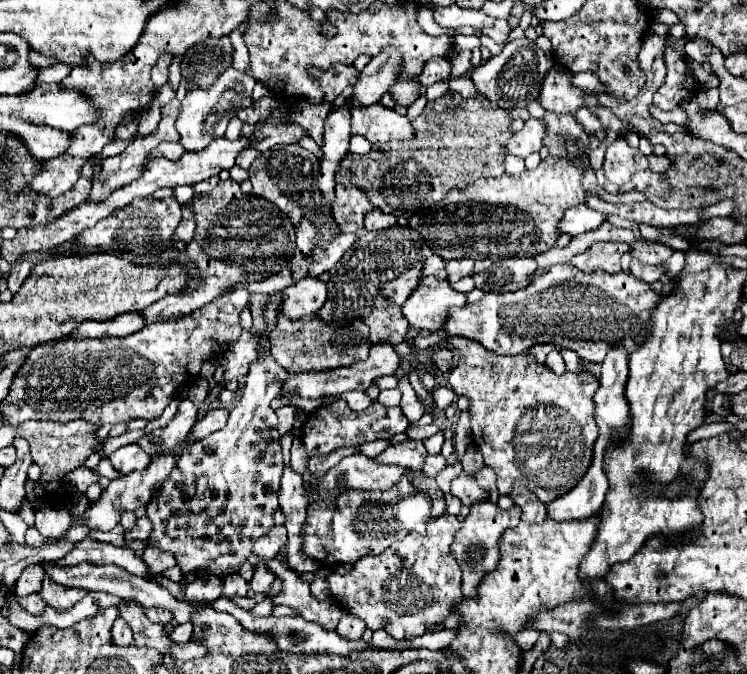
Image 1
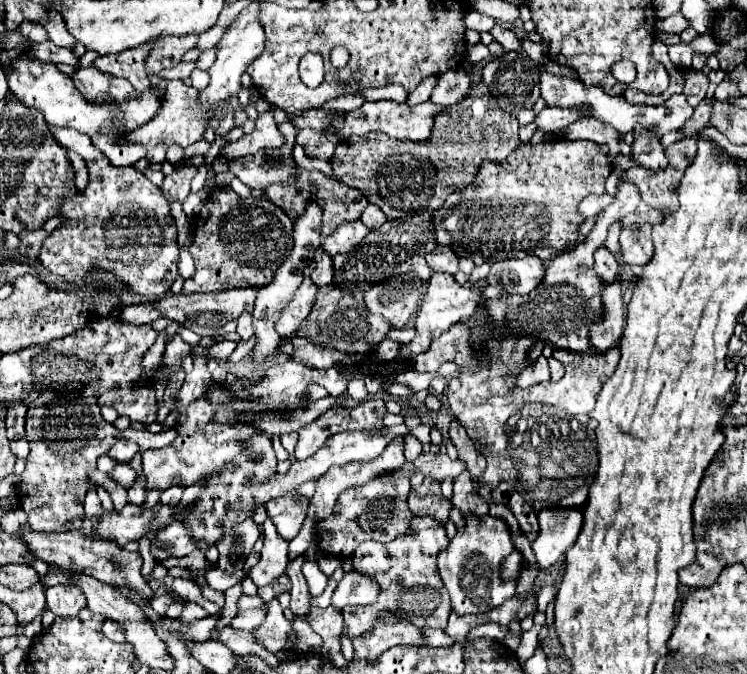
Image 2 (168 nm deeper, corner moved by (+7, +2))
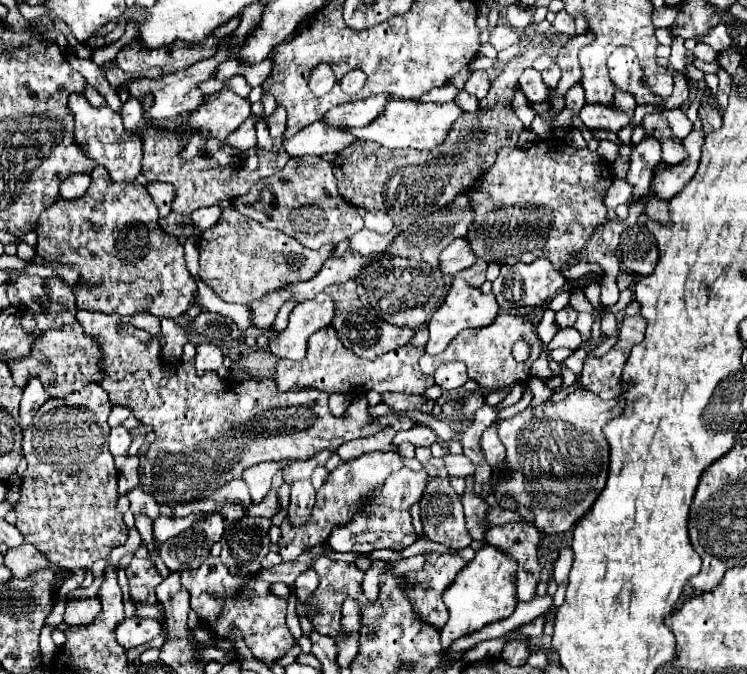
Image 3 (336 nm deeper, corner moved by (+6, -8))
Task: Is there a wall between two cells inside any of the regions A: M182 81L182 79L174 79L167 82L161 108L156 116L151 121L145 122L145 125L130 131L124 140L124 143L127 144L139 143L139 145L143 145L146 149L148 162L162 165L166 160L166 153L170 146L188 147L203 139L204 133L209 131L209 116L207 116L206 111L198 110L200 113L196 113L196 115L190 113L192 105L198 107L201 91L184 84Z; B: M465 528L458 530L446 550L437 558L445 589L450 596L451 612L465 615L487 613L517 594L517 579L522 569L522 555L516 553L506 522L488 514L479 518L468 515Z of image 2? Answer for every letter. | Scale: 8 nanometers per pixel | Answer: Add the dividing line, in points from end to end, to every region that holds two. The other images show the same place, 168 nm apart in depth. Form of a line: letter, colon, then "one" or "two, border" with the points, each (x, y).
A: one
B: two, border (515, 553), (509, 554), (500, 563), (500, 574), (505, 579), (512, 578), (516, 580)

